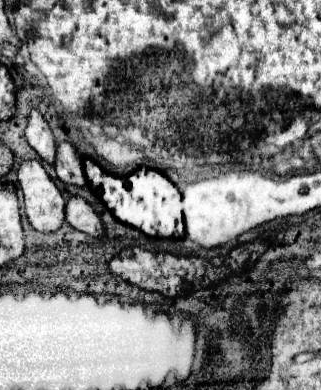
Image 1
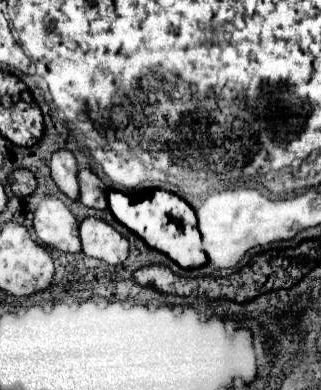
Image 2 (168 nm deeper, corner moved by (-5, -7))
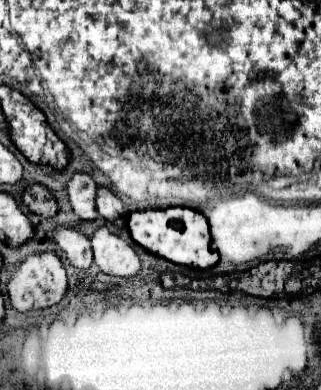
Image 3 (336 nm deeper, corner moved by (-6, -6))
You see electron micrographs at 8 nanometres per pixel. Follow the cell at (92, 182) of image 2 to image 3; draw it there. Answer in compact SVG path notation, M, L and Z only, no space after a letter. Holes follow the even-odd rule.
M104 187L98 189L96 207L98 207L100 217L104 217L106 221L112 221L114 225L124 225L128 219L128 211L124 203L110 189L104 189Z

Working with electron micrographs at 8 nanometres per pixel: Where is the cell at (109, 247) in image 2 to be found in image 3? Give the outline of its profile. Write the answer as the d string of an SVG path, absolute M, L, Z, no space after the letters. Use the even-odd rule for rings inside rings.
M100 227L92 237L94 263L102 273L116 277L134 277L140 271L140 259L136 251L118 235Z

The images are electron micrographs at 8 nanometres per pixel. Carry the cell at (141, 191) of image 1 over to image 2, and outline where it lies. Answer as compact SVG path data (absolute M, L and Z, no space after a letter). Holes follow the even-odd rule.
M155 188L155 190L149 190L149 194L145 194L143 198L135 200L129 194L109 190L107 200L109 200L109 210L113 212L113 216L123 226L127 226L131 232L135 232L151 248L167 254L181 268L197 268L197 266L203 266L207 262L207 256L201 248L201 236L199 236L199 230L197 230L195 212L177 194Z

